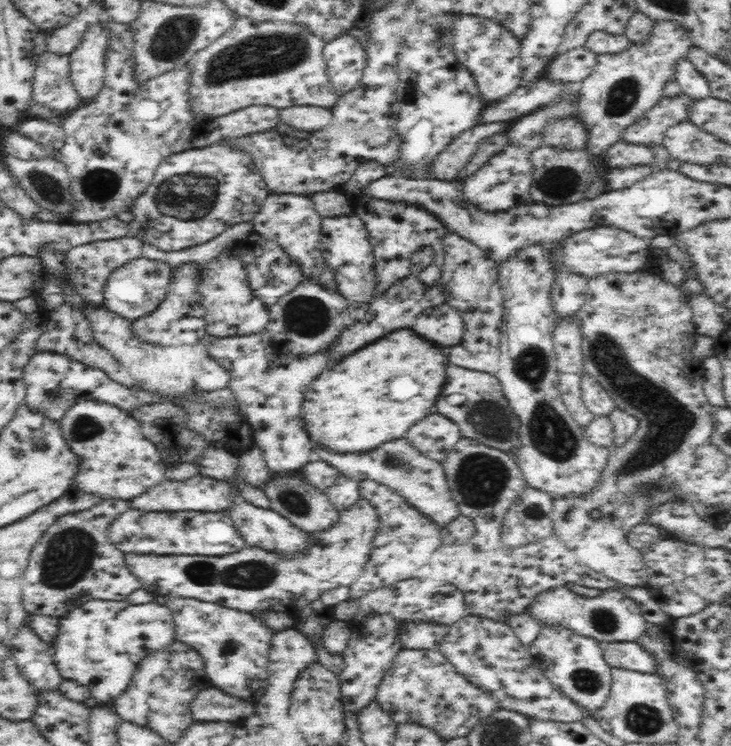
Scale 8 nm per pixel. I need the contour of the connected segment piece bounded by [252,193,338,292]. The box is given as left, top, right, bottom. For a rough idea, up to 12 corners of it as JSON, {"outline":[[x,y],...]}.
{"outline":[[271,193],[254,232],[304,278],[338,292],[321,253],[322,219],[306,195]]}

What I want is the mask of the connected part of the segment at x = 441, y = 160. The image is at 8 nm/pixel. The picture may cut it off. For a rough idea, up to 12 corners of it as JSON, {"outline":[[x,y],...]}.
{"outline":[[513,120],[462,132],[433,160],[434,178],[456,180],[486,139],[505,134]]}

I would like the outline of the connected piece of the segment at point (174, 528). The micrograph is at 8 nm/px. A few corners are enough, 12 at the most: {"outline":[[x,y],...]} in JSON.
{"outline":[[224,512],[115,516],[134,554],[226,556],[246,547]]}

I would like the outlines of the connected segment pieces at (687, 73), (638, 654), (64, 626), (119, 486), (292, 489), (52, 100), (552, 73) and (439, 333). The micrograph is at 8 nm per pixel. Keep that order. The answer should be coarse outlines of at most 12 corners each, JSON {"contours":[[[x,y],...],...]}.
{"contours":[[[687,59],[674,71],[674,88],[694,100],[711,96],[708,81]],[[637,641],[602,646],[611,668],[655,673],[657,659]],[[86,602],[60,618],[62,678],[109,704],[174,642],[166,605]],[[99,398],[58,424],[74,491],[132,501],[165,466],[140,423]],[[300,471],[262,489],[271,510],[306,534],[330,530],[340,510]],[[45,51],[32,76],[33,100],[52,110],[83,100],[71,57]],[[587,47],[553,58],[544,72],[552,83],[575,84],[593,72]],[[447,305],[417,316],[414,330],[442,346],[462,340],[464,319]]]}

